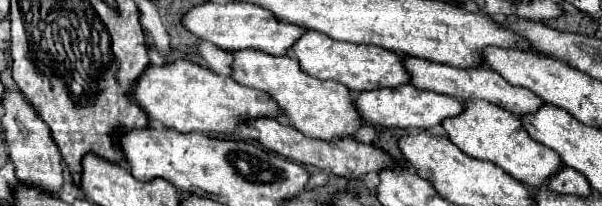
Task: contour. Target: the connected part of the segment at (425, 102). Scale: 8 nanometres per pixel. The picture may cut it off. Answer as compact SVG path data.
M410 83L392 87L392 89L362 91L356 97L356 109L364 121L378 125L378 127L398 127L398 129L430 129L434 125L440 125L446 117L460 115L464 111L464 107L466 107L466 103L456 97L416 89Z

